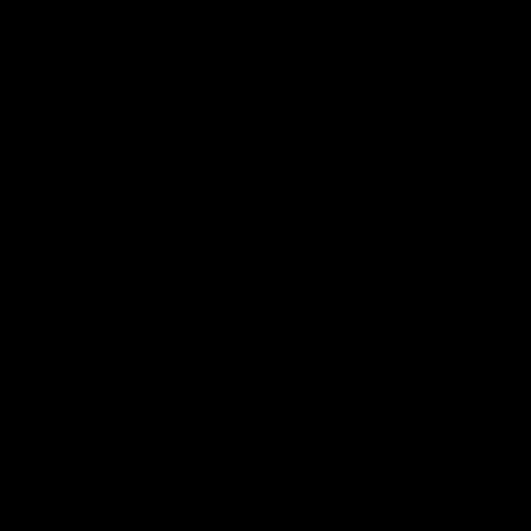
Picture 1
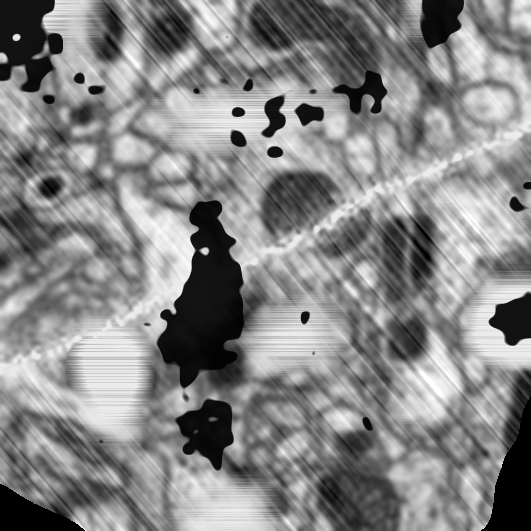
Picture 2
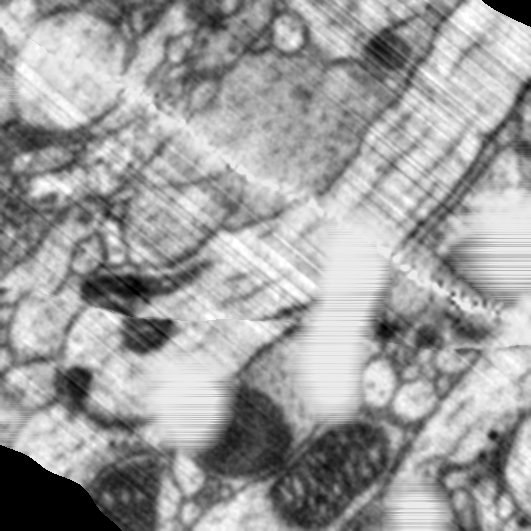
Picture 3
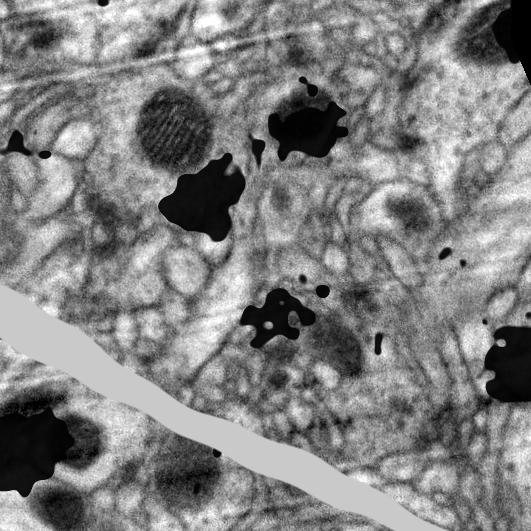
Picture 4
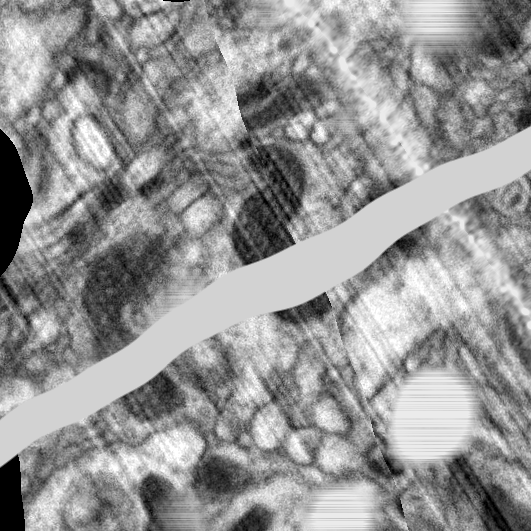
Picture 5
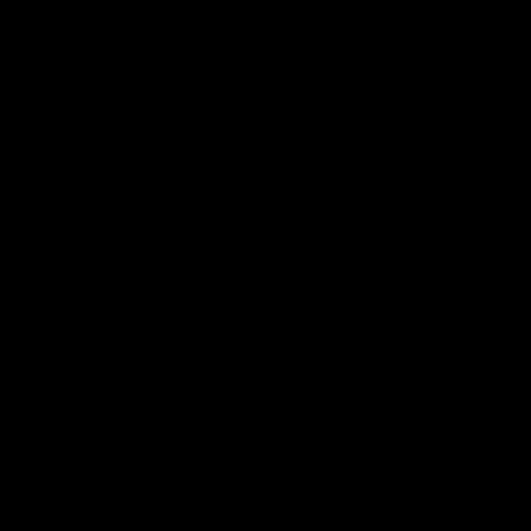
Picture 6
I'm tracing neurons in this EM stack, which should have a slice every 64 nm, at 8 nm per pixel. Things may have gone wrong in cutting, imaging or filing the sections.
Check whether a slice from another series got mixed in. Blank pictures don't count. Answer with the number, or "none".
3

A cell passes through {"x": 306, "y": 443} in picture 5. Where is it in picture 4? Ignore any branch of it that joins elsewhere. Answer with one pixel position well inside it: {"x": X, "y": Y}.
{"x": 152, "y": 326}

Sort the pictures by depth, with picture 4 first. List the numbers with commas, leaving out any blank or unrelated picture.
4, 2, 5

